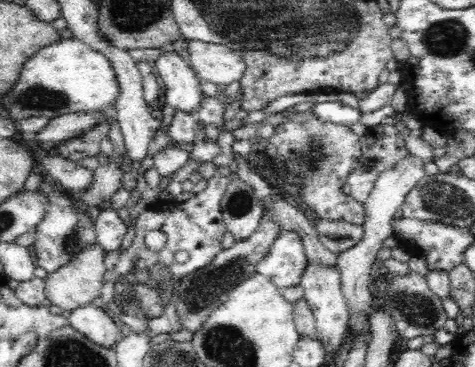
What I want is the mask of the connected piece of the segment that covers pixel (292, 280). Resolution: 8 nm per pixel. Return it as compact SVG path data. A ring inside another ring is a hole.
M282 229L273 245L257 265L257 273L267 276L277 289L293 287L300 283L308 262L300 235Z

